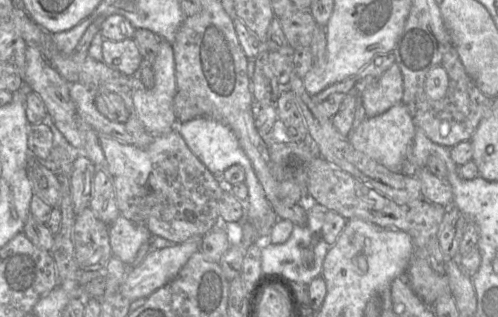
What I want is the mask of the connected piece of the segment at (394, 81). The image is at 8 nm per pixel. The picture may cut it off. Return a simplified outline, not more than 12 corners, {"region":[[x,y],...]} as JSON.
{"region":[[391,65],[359,97],[368,118],[402,103],[403,79]]}

